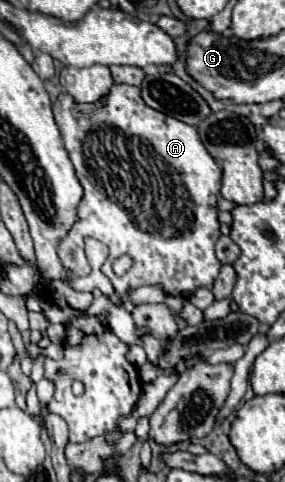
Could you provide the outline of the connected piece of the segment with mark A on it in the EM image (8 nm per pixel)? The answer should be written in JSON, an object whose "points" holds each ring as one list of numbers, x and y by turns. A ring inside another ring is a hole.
{"points":[[112,85,108,95,98,103,78,103,70,93,60,93,54,103,54,117,84,187,84,199,78,205,80,221,74,223,68,237,62,239,58,247,64,269,76,277,90,275,84,239,94,237,110,249,102,273,112,281,116,295,140,285,160,285,166,293,184,297,190,297,198,287,210,289,220,271,220,261,214,255,214,245,220,237,216,219,220,167,202,145,196,127,148,107,140,97,140,89,134,85],[124,253,130,255,134,263,124,277,118,277,112,271,112,263]]}

